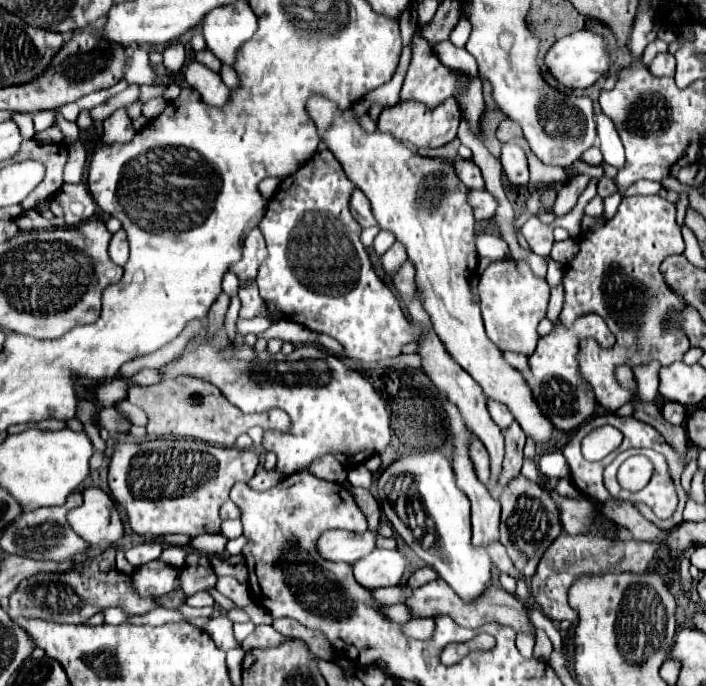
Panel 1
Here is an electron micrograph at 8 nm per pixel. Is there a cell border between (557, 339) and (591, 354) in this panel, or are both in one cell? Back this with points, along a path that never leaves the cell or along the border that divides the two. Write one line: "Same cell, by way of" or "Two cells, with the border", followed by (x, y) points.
Two cells, with the border (616, 341), (610, 349), (603, 349), (597, 345), (596, 341), (591, 340), (587, 340), (581, 345), (579, 369), (583, 377), (589, 382)

